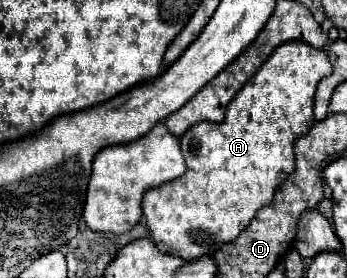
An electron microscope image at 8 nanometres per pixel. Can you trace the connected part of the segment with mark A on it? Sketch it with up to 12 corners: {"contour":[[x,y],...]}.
{"contour":[[283,42],[223,122],[181,136],[187,172],[143,196],[181,260],[239,236],[295,168],[325,48]]}

